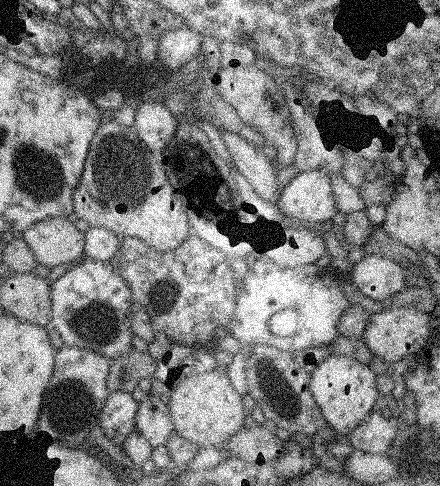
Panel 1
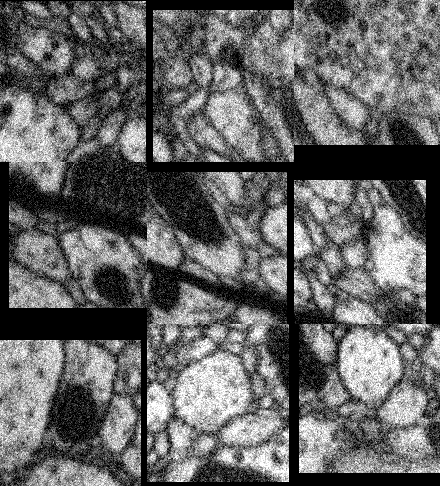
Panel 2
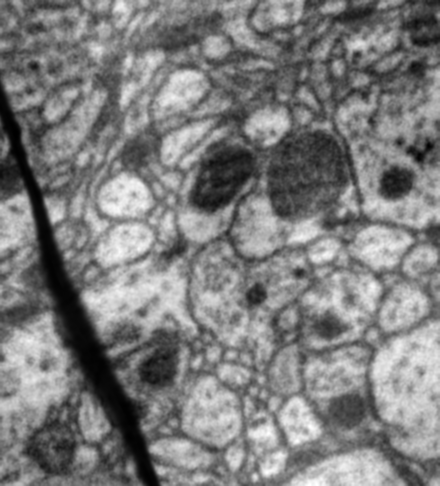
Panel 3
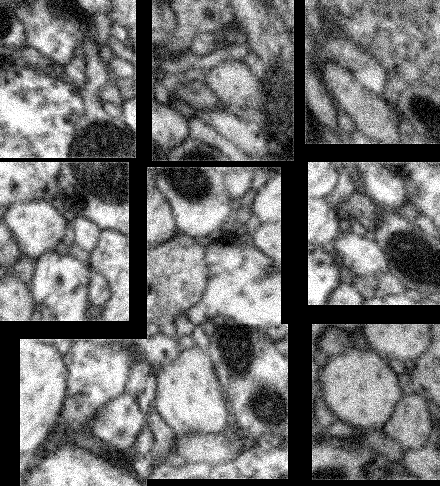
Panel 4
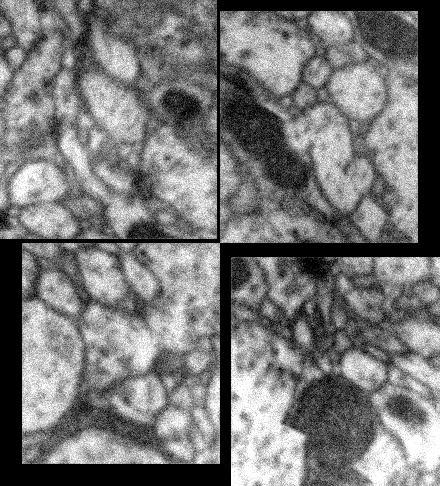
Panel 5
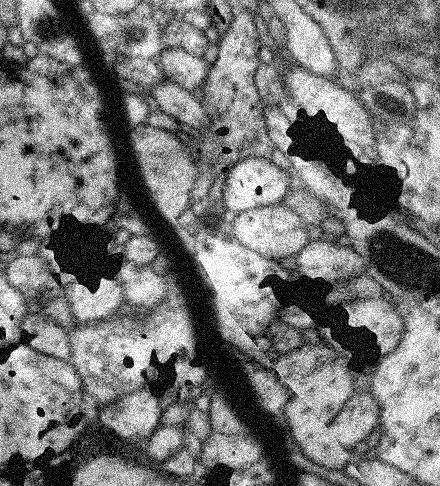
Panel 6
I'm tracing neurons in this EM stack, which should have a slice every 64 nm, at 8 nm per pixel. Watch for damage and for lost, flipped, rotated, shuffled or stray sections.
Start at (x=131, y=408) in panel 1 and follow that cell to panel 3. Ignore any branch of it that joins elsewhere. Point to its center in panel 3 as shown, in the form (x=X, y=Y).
(x=296, y=419)

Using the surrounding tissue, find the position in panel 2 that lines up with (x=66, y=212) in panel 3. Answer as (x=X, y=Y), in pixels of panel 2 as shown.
(x=335, y=251)

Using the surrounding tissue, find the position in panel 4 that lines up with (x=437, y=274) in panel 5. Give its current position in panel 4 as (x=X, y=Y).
(x=244, y=15)

